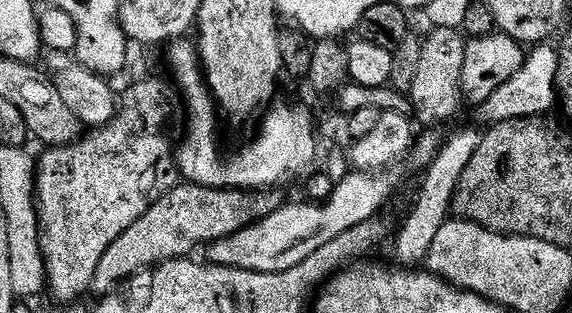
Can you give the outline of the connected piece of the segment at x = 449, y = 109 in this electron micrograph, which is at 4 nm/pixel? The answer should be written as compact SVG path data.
M459 29L430 30L432 33L421 41L421 59L417 63L417 79L413 79L409 98L414 109L414 116L419 116L423 127L439 127L442 121L447 121L461 106L461 71L465 67L465 47L467 41Z

